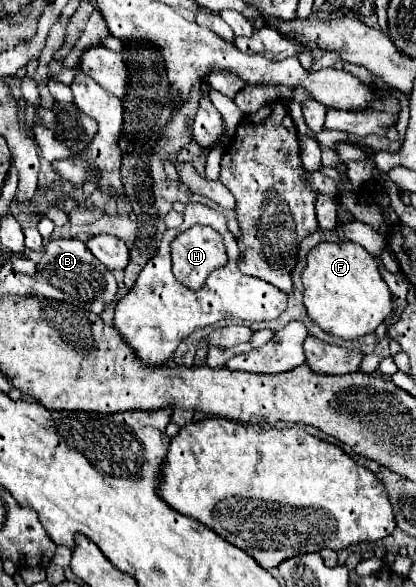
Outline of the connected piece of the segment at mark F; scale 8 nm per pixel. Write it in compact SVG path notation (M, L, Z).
M318 243L306 257L302 271L304 307L308 317L326 333L358 339L376 331L392 311L392 295L382 281L374 257L358 243Z

